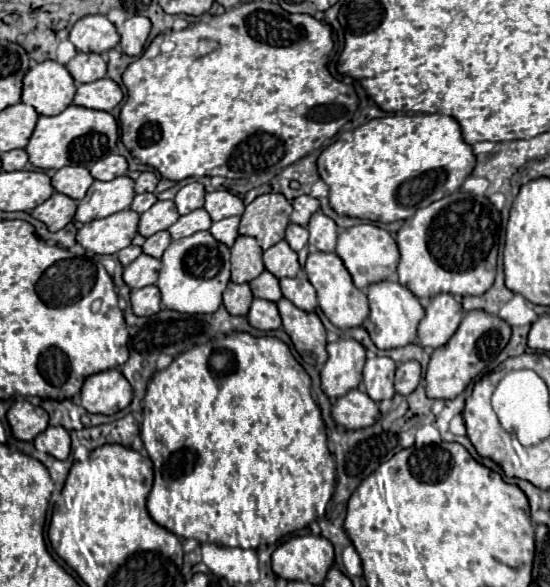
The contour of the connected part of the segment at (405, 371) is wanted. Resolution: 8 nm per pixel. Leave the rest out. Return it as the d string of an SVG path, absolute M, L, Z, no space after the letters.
M409 360L409 362L403 362L397 366L397 372L395 372L395 390L403 396L411 394L417 384L421 380L421 366L419 362L415 360Z

